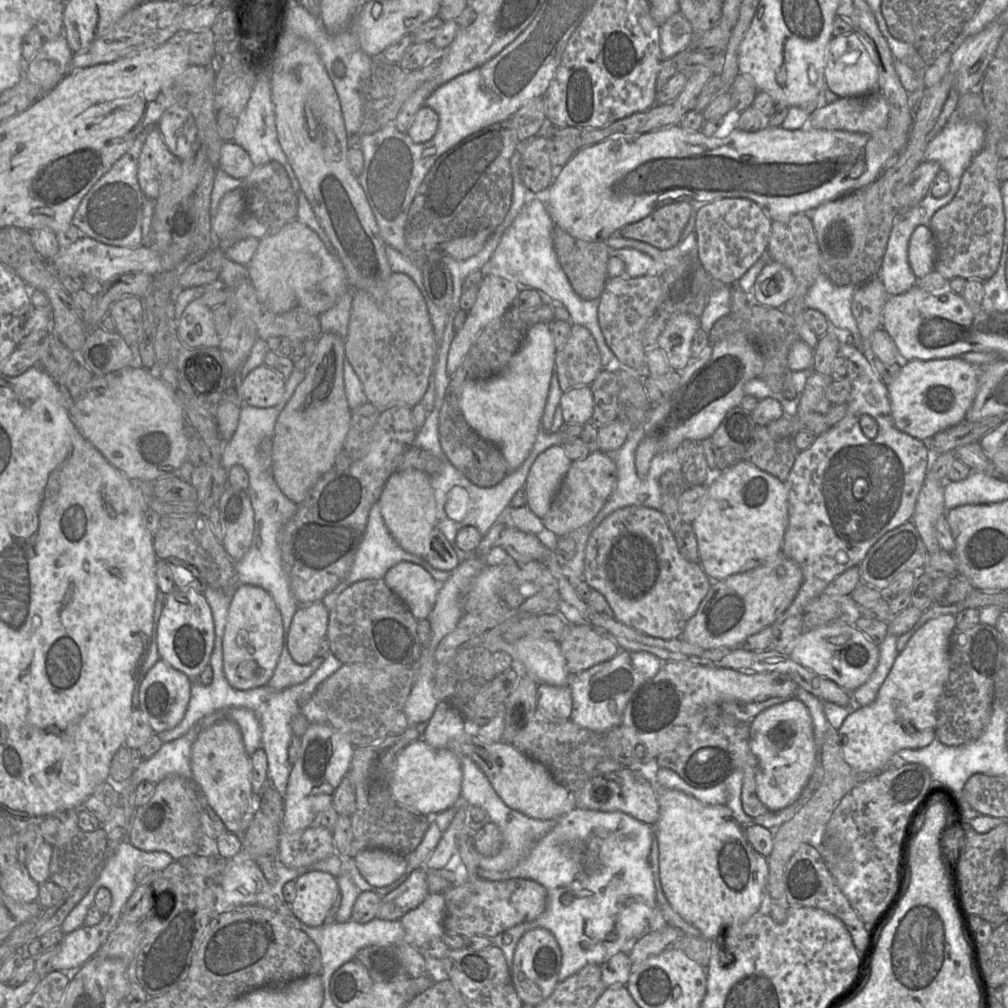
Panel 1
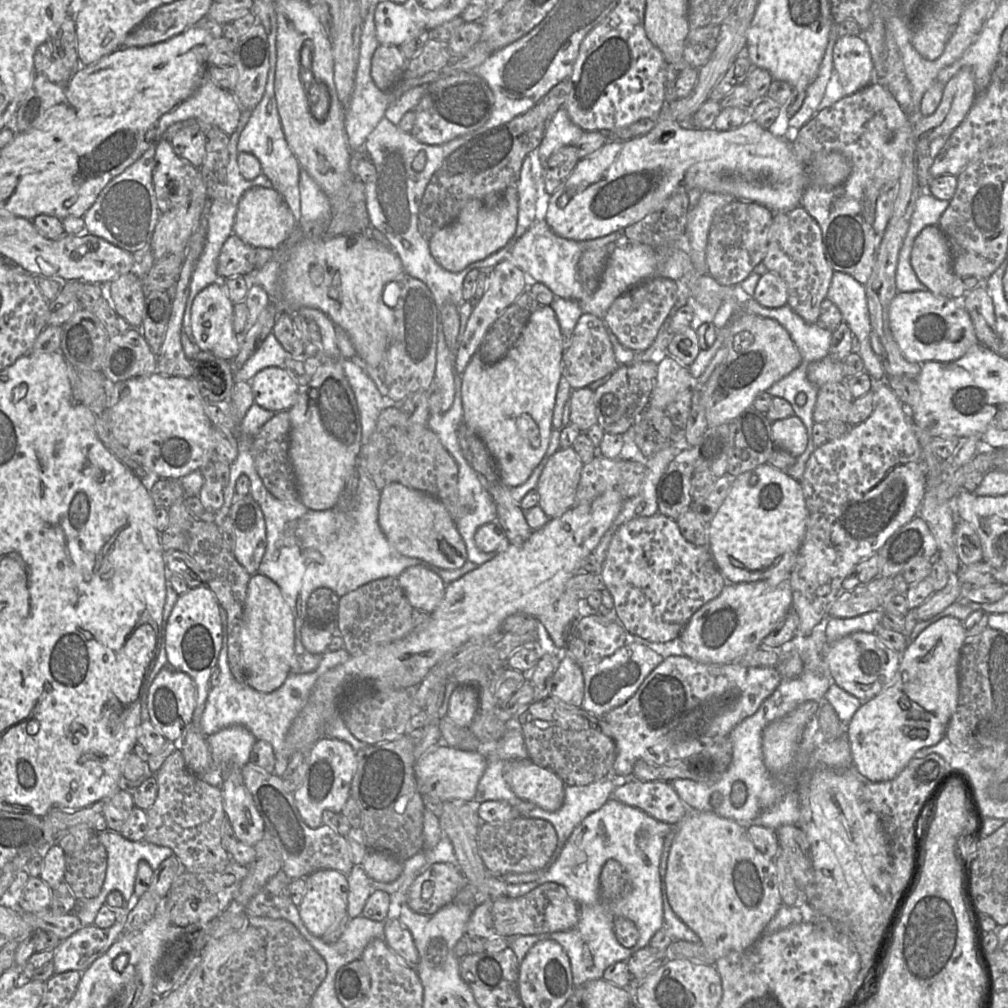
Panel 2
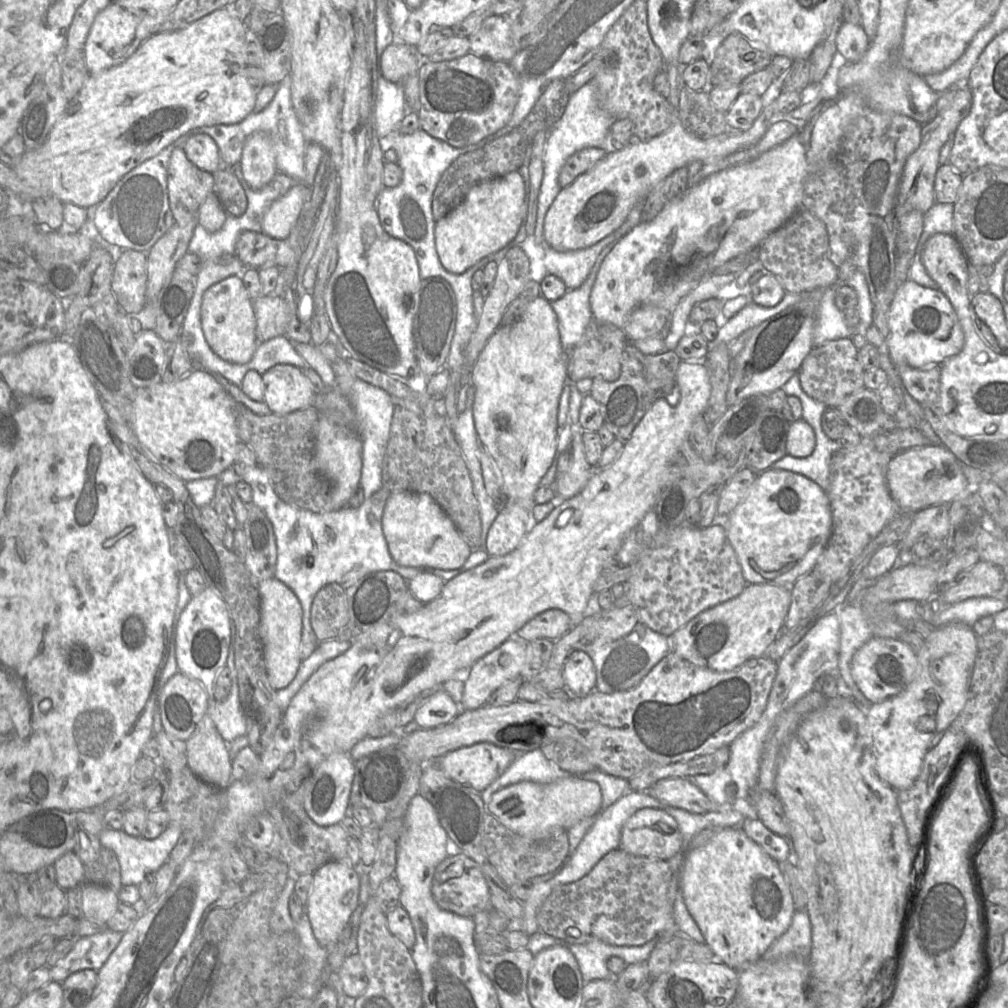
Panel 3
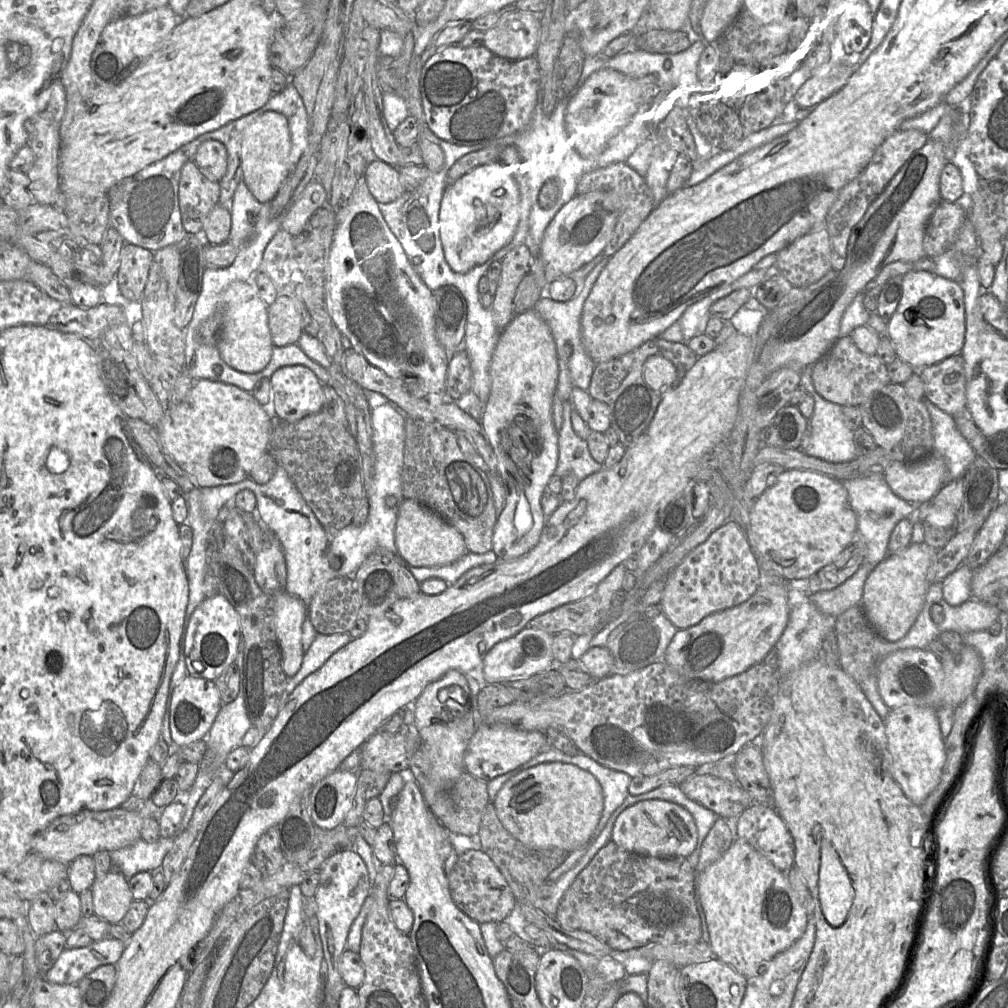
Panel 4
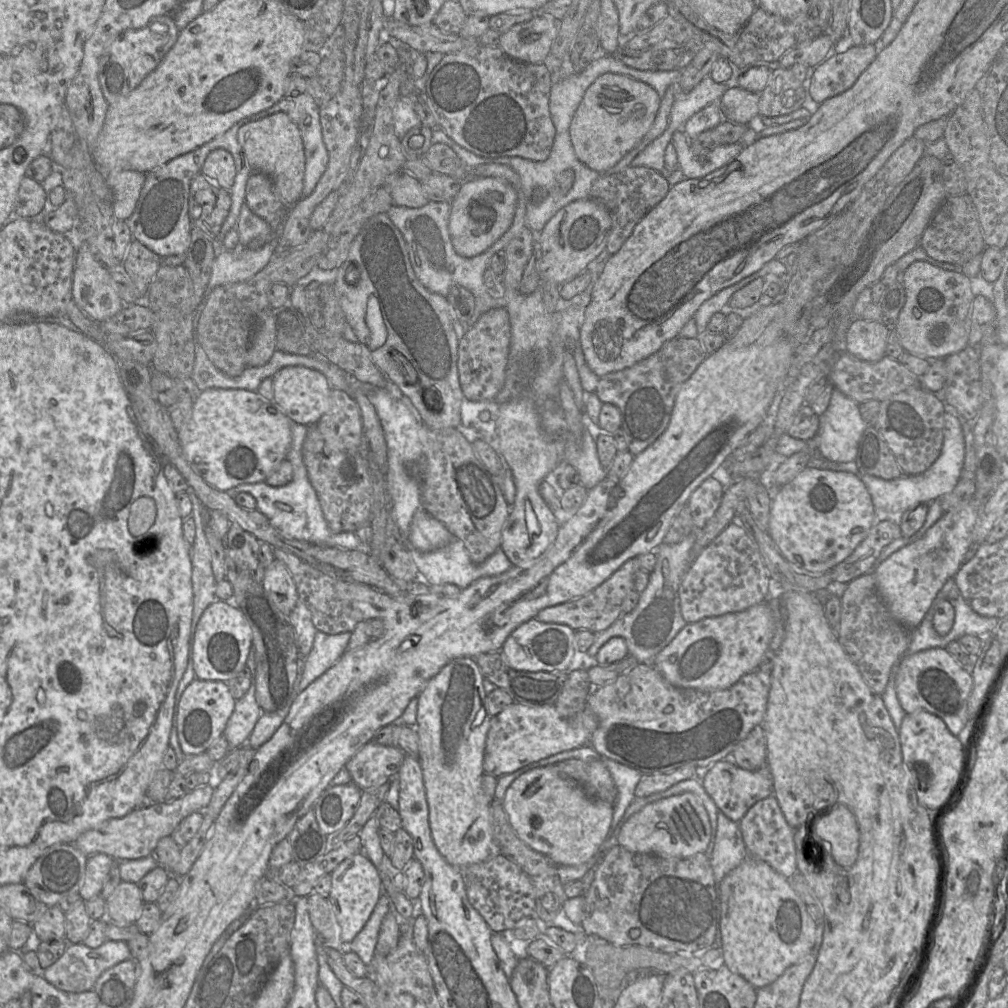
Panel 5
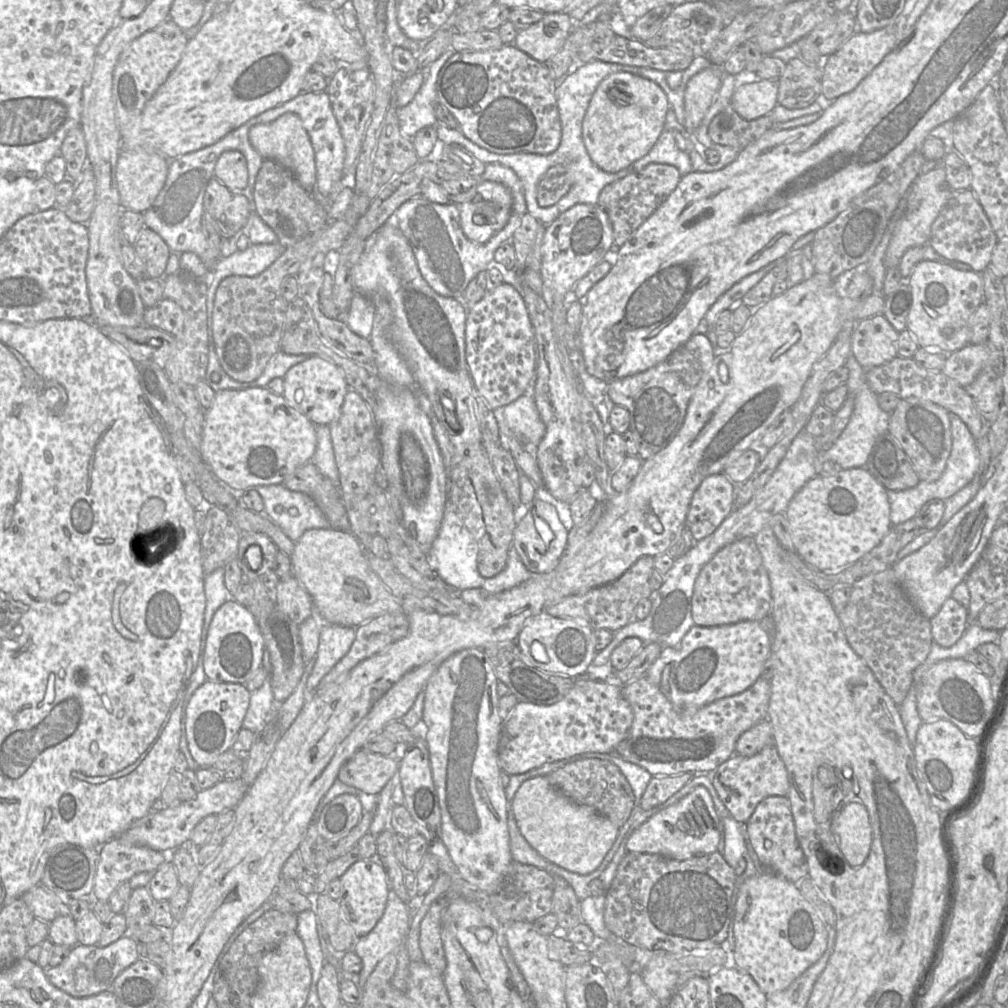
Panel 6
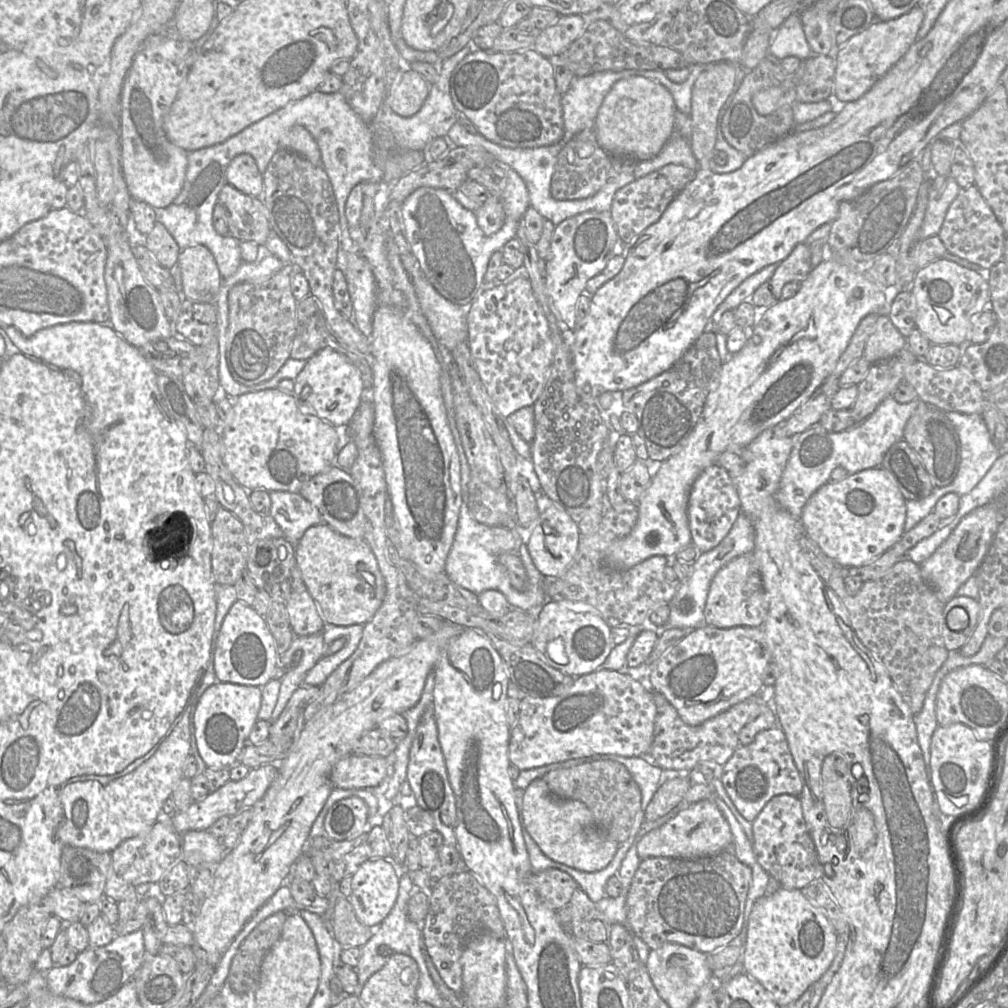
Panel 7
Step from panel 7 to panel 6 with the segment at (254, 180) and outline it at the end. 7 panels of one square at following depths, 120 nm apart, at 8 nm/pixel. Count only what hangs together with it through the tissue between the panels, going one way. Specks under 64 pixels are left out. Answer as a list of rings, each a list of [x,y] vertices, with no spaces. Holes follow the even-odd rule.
[[[238,151],[223,152],[217,160],[214,178],[228,189],[246,189],[248,169],[245,157]]]

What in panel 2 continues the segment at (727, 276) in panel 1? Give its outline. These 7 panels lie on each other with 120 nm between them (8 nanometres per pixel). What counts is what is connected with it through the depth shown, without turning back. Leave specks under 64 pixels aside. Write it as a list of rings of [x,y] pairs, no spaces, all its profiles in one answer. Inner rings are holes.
[[[732,200],[718,209],[707,239],[707,274],[724,286],[734,286],[745,280],[765,257],[774,215],[763,205],[743,200]]]

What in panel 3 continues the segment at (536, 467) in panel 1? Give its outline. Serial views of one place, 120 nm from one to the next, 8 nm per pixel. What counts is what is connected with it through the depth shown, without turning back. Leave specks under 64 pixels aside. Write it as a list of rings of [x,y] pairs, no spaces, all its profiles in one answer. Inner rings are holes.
[[[579,425],[571,426],[571,465],[563,473],[556,473],[554,483],[550,487],[558,500],[569,499],[578,494],[593,475],[593,468],[586,460],[582,440],[583,429]]]

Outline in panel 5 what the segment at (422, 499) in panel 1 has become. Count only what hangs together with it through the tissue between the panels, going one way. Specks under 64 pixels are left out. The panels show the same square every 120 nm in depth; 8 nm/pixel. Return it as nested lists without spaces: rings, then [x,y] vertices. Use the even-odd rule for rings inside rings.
[[[424,510],[413,516],[407,544],[422,552],[430,552],[449,544],[454,537],[445,526]]]

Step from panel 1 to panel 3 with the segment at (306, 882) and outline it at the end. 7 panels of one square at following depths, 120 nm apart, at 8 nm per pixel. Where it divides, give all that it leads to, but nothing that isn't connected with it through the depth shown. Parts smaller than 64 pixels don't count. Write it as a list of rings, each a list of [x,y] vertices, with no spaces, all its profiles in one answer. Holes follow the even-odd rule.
[[[327,862],[313,873],[305,913],[314,936],[322,947],[333,947],[342,939],[342,934],[359,905],[359,895],[360,875],[354,867],[345,862]]]

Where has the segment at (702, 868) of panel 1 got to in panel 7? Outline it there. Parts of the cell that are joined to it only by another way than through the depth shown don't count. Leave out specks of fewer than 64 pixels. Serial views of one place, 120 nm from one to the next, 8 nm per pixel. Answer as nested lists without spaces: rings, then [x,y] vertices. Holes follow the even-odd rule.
[[[781,887],[775,893],[760,897],[746,922],[746,942],[742,951],[744,973],[760,983],[778,1006],[796,1001],[830,967],[836,953],[837,933],[822,911],[813,905],[800,889]]]

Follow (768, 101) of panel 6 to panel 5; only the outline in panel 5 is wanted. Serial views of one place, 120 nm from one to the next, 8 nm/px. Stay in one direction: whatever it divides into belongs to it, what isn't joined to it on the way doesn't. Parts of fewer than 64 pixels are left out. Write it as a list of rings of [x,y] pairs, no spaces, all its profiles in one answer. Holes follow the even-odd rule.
[[[728,88],[720,100],[723,120],[737,124],[753,124],[759,116],[759,94],[743,88]]]

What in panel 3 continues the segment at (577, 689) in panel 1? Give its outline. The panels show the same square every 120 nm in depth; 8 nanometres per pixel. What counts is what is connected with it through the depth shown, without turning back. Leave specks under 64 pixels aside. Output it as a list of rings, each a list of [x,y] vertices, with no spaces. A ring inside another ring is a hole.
[[[641,623],[620,639],[607,643],[581,645],[578,650],[585,651],[592,659],[596,671],[595,690],[605,694],[632,689],[662,658],[670,653],[667,636]]]

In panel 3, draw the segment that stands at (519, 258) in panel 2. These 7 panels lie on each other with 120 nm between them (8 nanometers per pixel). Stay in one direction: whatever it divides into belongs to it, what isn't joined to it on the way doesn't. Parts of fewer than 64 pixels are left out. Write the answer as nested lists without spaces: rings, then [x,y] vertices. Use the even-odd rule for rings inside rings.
[[[615,231],[584,249],[558,252],[545,246],[544,265],[548,275],[561,279],[568,290],[580,287],[589,276],[599,254],[613,241],[617,242]]]

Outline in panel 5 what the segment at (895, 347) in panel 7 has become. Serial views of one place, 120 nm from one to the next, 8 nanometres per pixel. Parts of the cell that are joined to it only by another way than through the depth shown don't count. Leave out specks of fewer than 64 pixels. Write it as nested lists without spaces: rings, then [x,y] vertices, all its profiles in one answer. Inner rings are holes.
[[[854,319],[846,333],[845,349],[859,360],[877,362],[886,356],[889,333],[881,321]]]

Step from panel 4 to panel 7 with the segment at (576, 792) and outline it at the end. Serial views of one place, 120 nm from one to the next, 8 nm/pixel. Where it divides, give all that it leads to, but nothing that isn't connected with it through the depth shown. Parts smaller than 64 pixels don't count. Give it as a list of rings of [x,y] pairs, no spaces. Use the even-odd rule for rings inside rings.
[[[542,778],[533,780],[524,789],[522,817],[526,830],[541,851],[555,862],[583,872],[597,872],[613,859],[618,843],[595,823],[589,808],[577,800],[553,796]]]

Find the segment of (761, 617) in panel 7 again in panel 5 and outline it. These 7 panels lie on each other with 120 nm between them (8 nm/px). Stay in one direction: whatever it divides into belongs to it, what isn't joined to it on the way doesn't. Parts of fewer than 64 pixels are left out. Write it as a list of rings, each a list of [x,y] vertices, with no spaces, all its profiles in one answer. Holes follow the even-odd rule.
[[[730,522],[690,565],[683,577],[678,590],[682,617],[691,624],[766,602],[769,579],[756,544],[742,527]]]

